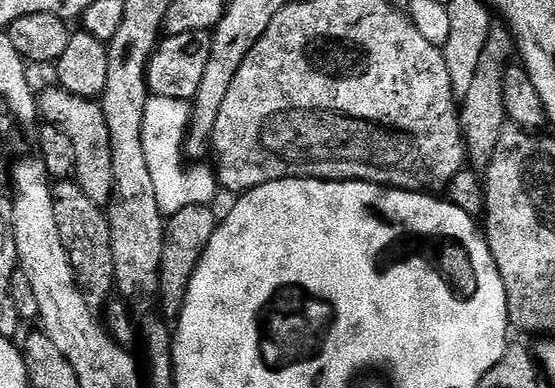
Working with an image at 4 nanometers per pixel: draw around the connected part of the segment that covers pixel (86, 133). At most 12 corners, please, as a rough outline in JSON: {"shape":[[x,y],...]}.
{"shape":[[52,86],[37,112],[65,130],[75,183],[100,206],[115,192],[102,103]]}

